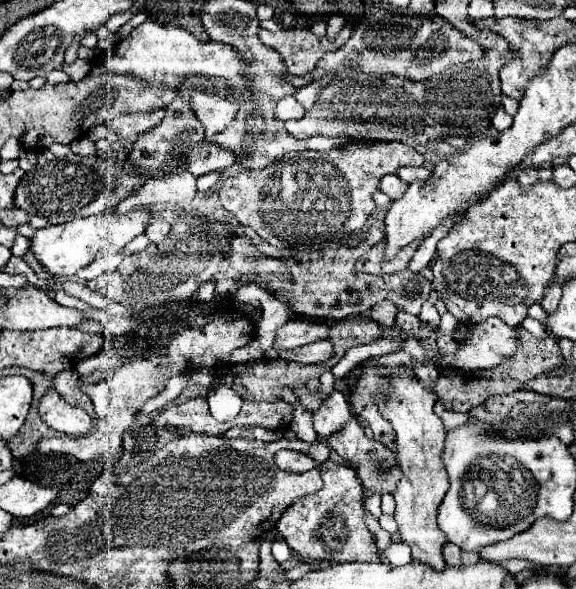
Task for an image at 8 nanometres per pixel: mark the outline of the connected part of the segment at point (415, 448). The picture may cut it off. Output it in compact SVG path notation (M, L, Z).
M405 371L393 373L391 377L385 377L385 381L391 393L377 405L381 407L381 415L391 421L397 433L397 459L403 471L397 491L393 493L397 503L395 521L399 525L399 537L411 547L413 561L425 563L435 571L443 571L443 545L447 545L449 539L437 525L437 511L449 489L449 479L441 461L441 453L445 449L445 427L441 417L433 411L437 397L425 391L425 387L417 383L417 377L409 377Z

